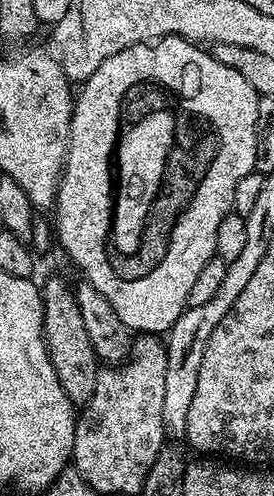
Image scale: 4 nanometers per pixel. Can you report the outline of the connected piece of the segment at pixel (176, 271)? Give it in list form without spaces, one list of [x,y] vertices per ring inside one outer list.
[[[177,35],[162,37],[153,43],[133,45],[100,63],[96,71],[77,90],[73,102],[69,145],[66,151],[65,165],[58,187],[57,200],[52,208],[53,222],[56,224],[56,241],[66,248],[74,265],[83,273],[85,284],[91,285],[112,303],[112,311],[120,315],[122,322],[132,331],[142,335],[162,335],[180,319],[187,309],[186,300],[192,291],[192,283],[196,283],[196,275],[200,275],[204,263],[208,263],[216,255],[216,230],[234,208],[236,183],[244,179],[244,175],[255,172],[254,164],[258,147],[258,98],[254,88],[240,74],[232,71],[232,67],[224,67],[215,59],[213,52],[206,53],[201,44],[188,41]]]

